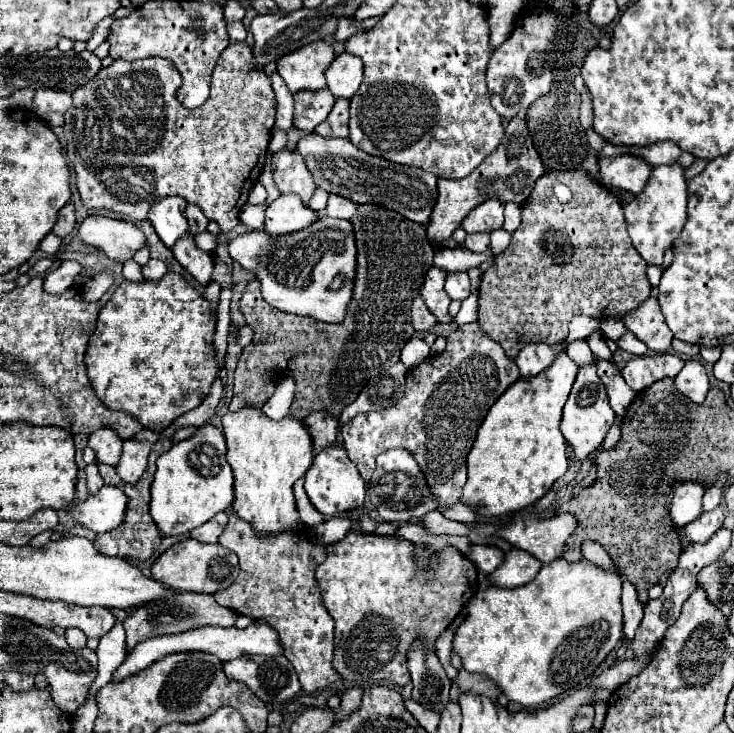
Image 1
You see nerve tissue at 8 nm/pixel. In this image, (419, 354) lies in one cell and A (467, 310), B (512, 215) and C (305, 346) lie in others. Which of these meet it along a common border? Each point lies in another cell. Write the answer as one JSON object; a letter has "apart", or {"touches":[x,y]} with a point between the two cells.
{"A":"apart","B":"apart","C":{"touches":[404,346]}}

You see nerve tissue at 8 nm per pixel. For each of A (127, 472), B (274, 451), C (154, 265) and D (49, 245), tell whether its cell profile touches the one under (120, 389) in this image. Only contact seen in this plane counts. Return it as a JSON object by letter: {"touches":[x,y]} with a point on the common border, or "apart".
{"A":{"touches":[151,429]},"B":"apart","C":{"touches":[155,280]},"D":"apart"}

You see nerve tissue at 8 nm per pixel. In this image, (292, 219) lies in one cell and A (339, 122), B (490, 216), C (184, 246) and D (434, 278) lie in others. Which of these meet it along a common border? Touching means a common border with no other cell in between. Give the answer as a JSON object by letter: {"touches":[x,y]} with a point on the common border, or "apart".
{"A":"apart","B":"apart","C":"apart","D":"apart"}

